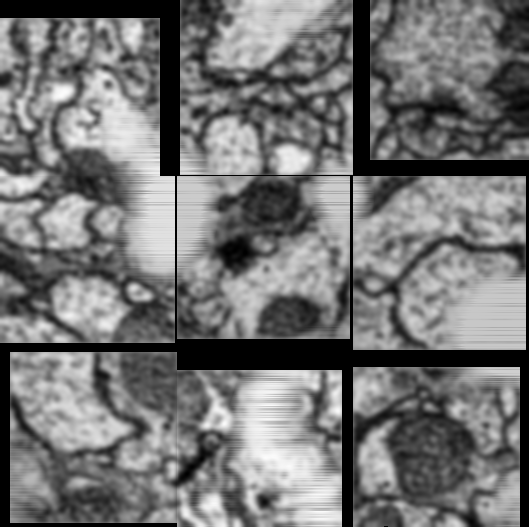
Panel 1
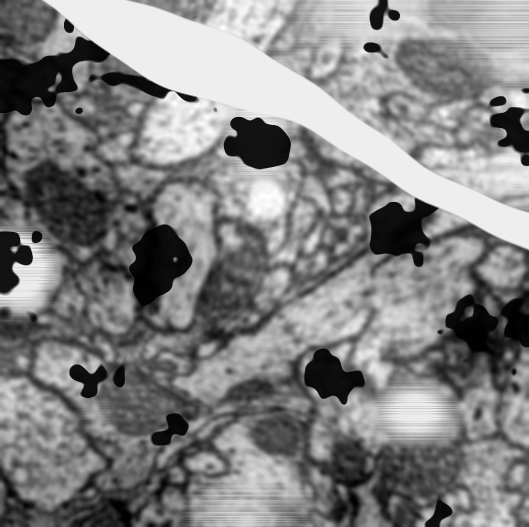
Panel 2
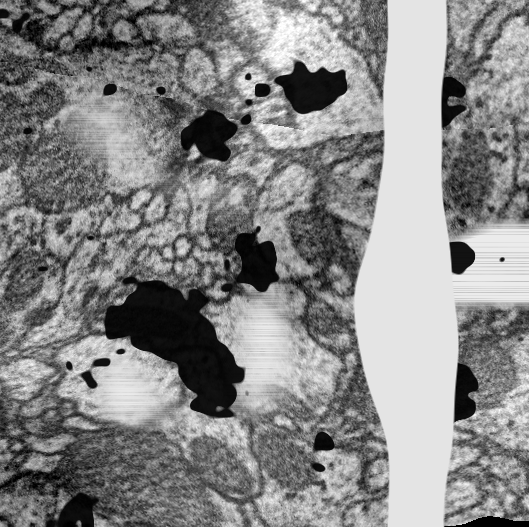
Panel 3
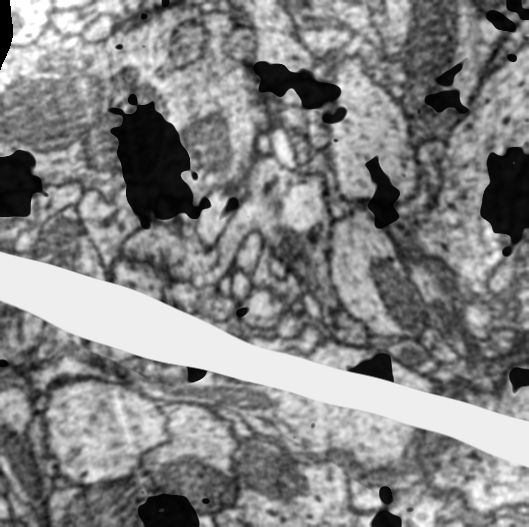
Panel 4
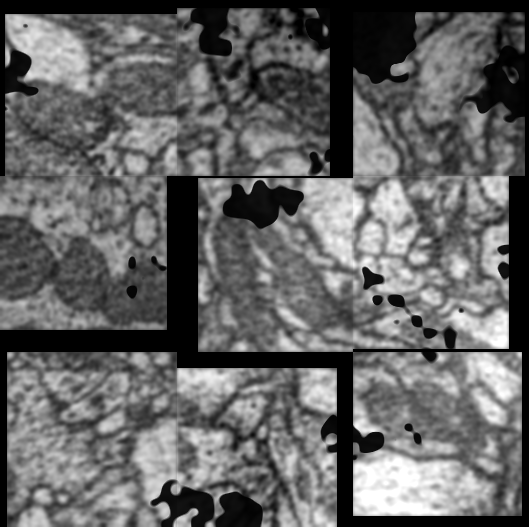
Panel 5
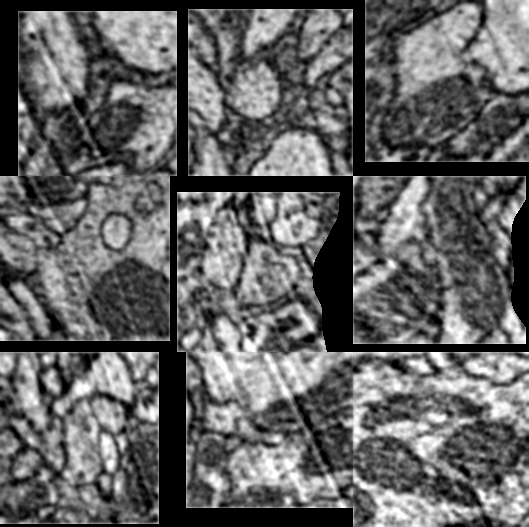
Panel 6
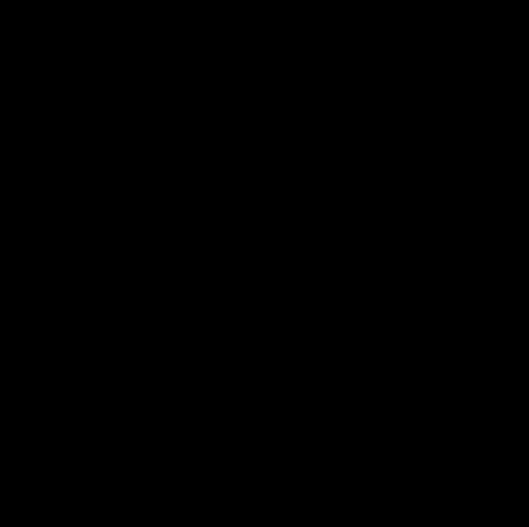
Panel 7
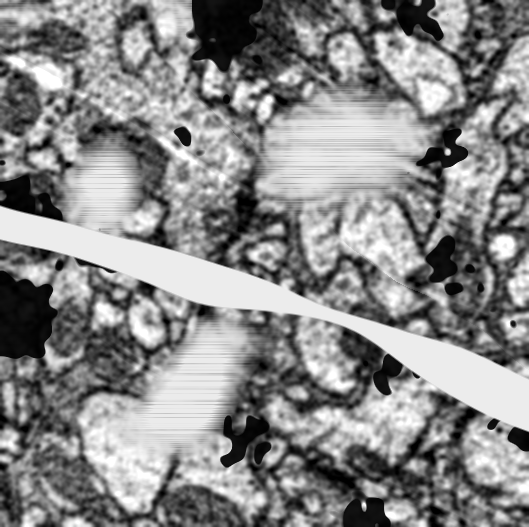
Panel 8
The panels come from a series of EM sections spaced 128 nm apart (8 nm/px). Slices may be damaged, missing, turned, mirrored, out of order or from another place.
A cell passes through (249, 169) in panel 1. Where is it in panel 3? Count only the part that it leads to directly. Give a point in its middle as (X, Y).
(282, 224)

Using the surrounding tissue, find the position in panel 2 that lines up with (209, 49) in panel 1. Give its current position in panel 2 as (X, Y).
(159, 118)

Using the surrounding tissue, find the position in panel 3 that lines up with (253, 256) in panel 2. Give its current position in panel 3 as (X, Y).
(218, 225)

